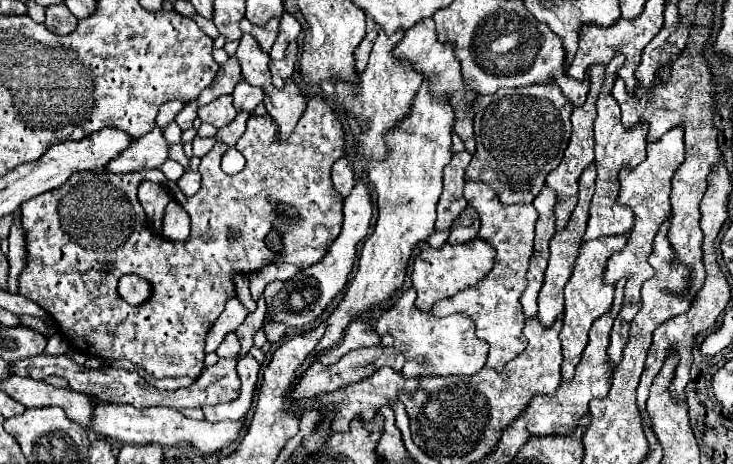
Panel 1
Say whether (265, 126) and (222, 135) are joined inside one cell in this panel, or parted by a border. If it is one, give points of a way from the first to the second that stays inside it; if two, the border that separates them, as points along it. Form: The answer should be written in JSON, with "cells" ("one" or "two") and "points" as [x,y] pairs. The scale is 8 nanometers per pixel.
{"cells":"two","points":[[235,147],[237,141],[241,139],[243,133],[245,133],[246,131],[246,124],[249,120],[250,115]]}

